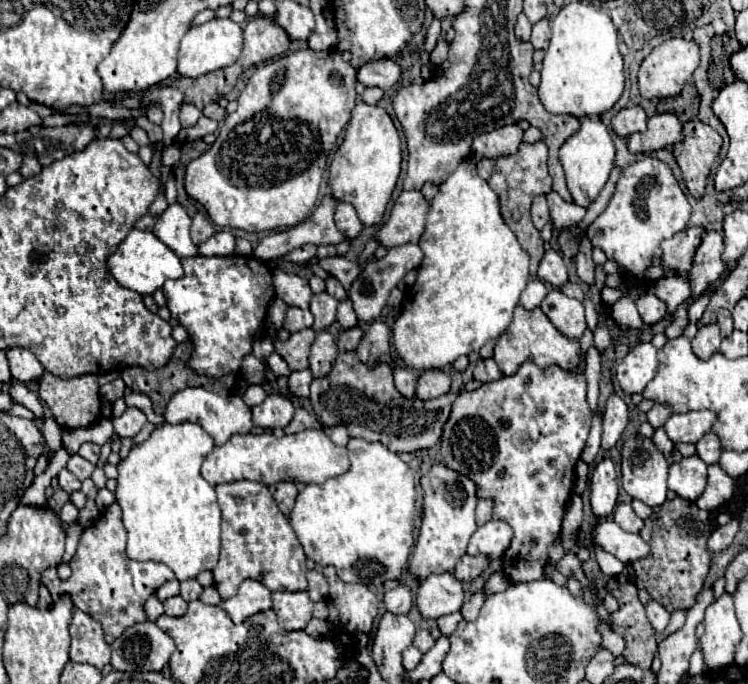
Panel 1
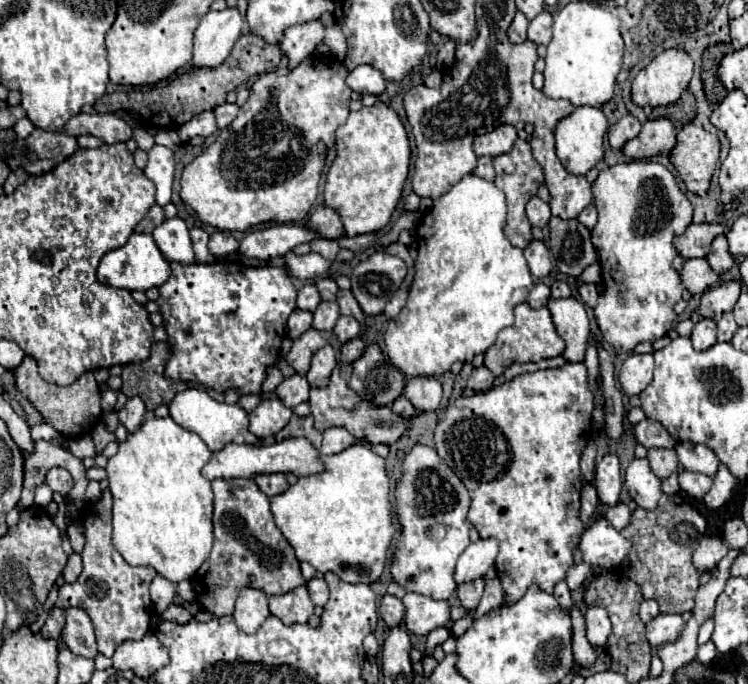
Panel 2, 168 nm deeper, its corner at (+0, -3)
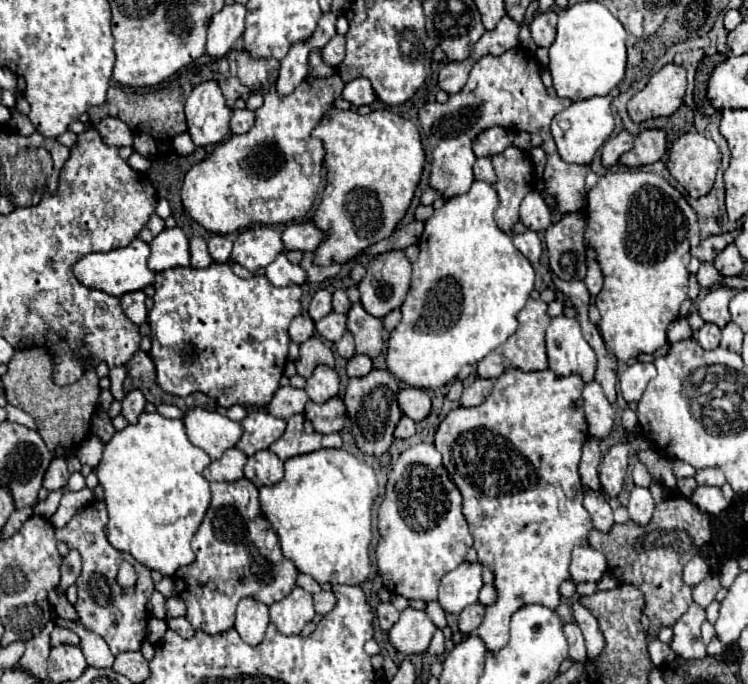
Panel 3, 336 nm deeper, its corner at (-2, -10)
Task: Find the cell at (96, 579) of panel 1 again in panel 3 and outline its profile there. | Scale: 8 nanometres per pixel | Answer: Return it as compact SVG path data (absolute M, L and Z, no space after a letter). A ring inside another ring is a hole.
M94 500L82 512L78 512L64 528L56 530L56 538L66 542L68 548L74 548L82 556L82 574L76 580L78 586L78 600L74 604L76 612L80 614L80 622L100 634L106 644L110 646L112 654L120 654L126 650L140 650L146 638L146 624L148 624L148 602L154 594L154 582L150 570L136 562L130 554L116 550L106 538L106 522L108 512L104 500ZM122 562L130 562L138 574L138 580L130 588L122 588L116 580L118 568Z

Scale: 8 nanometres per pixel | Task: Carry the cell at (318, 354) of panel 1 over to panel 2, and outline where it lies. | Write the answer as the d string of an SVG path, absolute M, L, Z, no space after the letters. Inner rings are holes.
M330 345L316 351L316 355L312 357L310 371L306 373L306 379L308 379L310 387L326 387L334 367L336 367L336 355L334 355Z

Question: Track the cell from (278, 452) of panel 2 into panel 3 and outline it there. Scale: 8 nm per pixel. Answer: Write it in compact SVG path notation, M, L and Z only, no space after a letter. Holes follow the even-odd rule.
M238 448L226 450L226 454L220 460L214 460L206 470L204 478L208 482L234 482L244 478L244 464L246 454L242 454Z

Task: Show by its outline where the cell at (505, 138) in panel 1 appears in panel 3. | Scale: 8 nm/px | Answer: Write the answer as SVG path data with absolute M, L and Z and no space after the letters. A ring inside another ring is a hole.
M490 128L486 132L482 132L476 142L474 142L474 154L478 158L492 158L496 154L500 154L502 150L506 150L508 146L514 144L514 132L506 130L506 128Z

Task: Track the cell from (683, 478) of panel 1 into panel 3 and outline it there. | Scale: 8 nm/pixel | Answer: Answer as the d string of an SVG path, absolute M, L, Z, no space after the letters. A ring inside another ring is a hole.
M698 486L690 496L690 502L694 502L694 506L698 506L702 512L708 514L720 514L728 506L720 488L716 486Z

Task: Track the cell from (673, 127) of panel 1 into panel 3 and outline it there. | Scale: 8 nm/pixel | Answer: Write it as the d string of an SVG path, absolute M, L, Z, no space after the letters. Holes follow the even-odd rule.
M642 130L636 136L632 154L636 160L628 160L628 152L620 156L620 164L630 166L630 168L638 168L644 164L652 164L658 162L666 156L668 146L666 146L666 132L664 130Z

